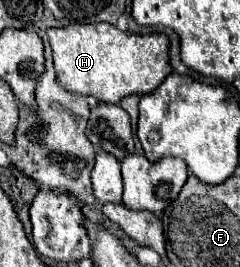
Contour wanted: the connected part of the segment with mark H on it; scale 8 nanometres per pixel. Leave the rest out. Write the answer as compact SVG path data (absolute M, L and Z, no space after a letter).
M72 24L50 28L48 38L54 50L54 66L58 82L74 94L94 96L102 102L118 104L130 94L150 94L172 72L166 34L126 34L114 24Z

